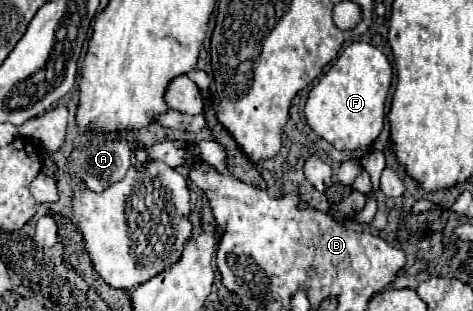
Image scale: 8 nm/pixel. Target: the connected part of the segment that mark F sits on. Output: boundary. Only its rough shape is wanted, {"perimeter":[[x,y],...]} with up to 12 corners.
{"perimeter":[[350,43],[308,93],[308,125],[340,151],[384,127],[388,57]]}

